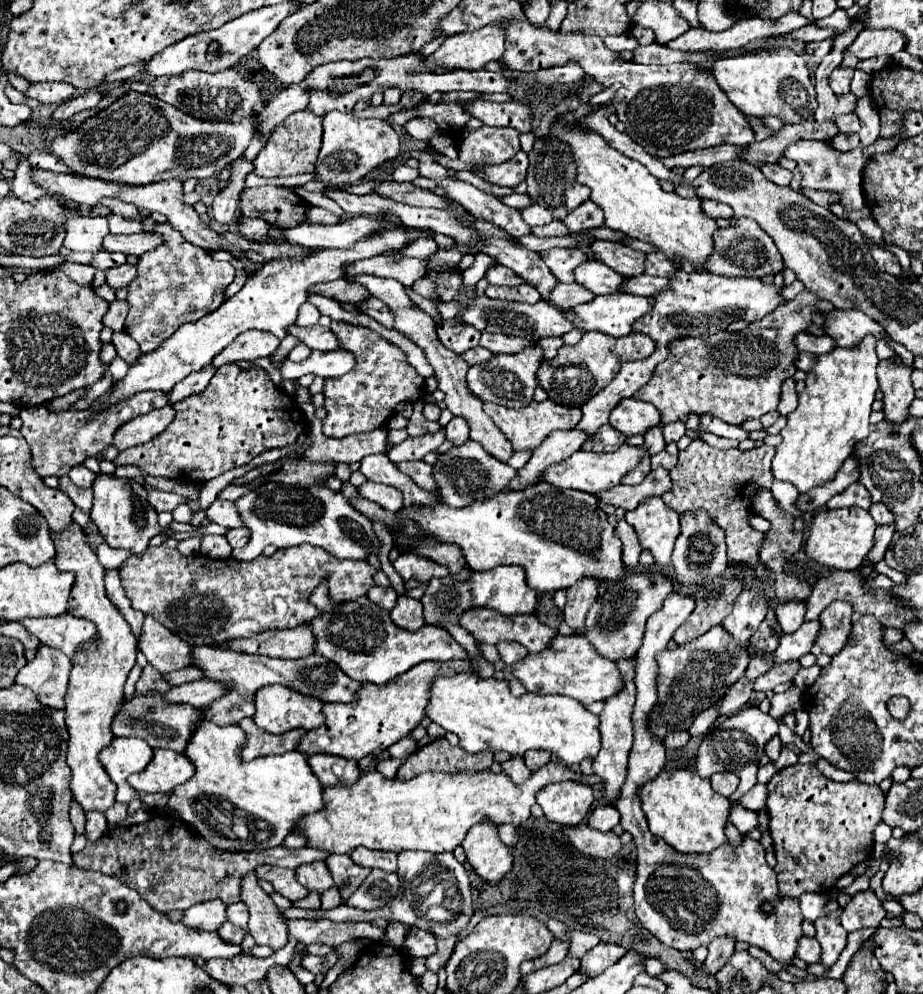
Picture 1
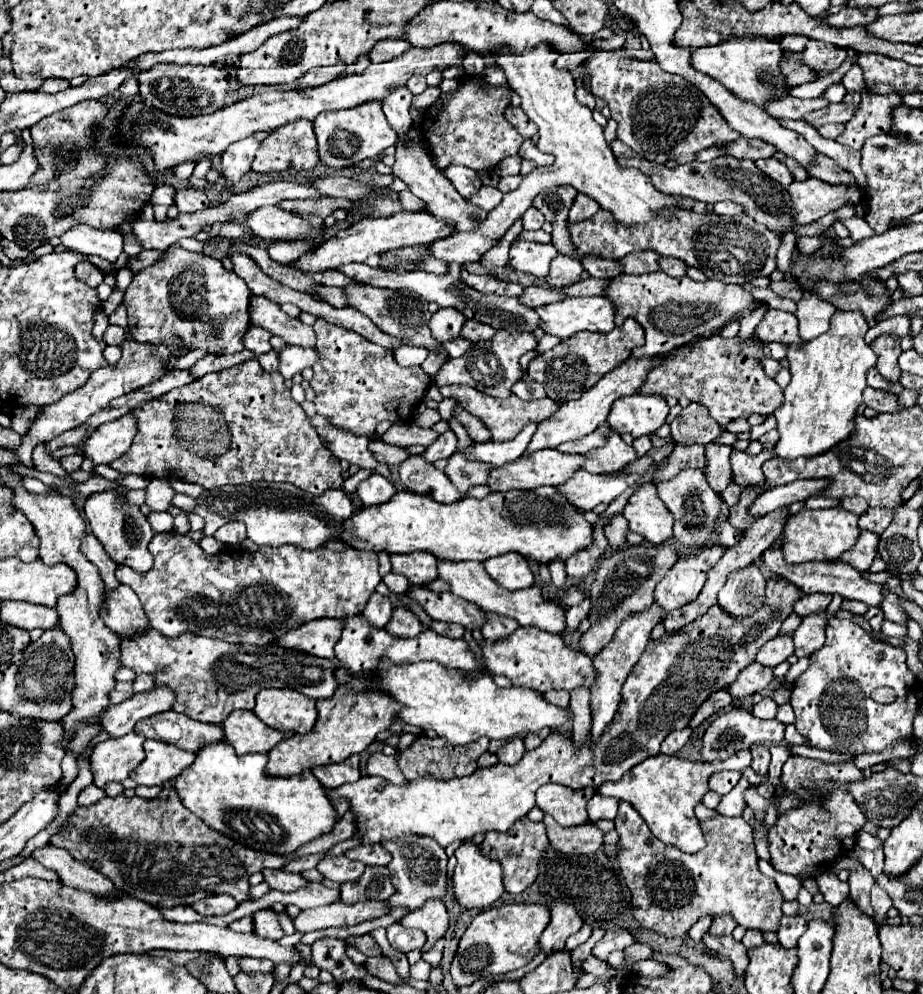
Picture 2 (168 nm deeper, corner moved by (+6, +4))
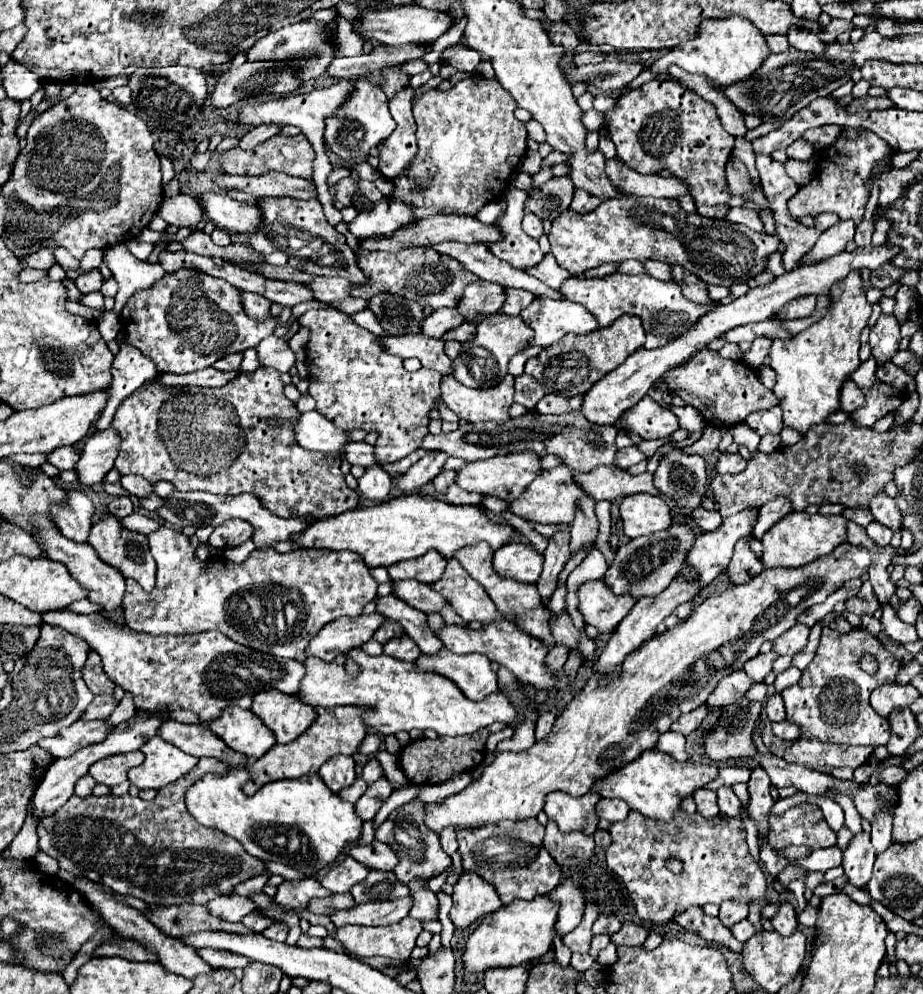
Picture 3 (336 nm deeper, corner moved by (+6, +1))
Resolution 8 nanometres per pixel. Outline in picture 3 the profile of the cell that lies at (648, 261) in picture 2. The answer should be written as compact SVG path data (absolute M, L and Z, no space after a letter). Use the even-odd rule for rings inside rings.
M645 261L645 269L647 275L661 279L661 281L671 281L671 267L667 263L659 263L659 261Z

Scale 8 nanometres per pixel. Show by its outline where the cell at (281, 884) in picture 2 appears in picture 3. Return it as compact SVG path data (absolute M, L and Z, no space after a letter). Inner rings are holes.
M313 877L299 881L283 881L275 895L275 903L283 911L305 911L309 899L313 897L329 897L331 891L321 887L321 883Z

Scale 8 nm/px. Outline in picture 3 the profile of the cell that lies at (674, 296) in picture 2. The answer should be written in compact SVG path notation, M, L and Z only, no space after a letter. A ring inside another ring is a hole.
M613 273L607 277L591 277L591 279L579 279L569 277L563 281L563 287L559 287L559 293L583 305L601 327L609 327L617 317L623 313L637 315L643 321L645 333L647 333L647 349L663 347L681 333L685 333L691 325L695 325L707 311L711 311L717 303L709 305L697 305L683 297L681 287L675 281L659 281L649 275L625 275L625 273Z

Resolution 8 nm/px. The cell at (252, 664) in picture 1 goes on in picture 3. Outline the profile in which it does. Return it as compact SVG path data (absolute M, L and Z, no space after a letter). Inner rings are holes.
M69 609L63 611L47 611L47 615L41 615L43 623L61 627L81 639L85 639L91 649L95 649L103 659L103 669L109 675L109 679L119 685L123 691L131 693L135 699L135 709L151 711L151 709L189 709L199 715L203 723L209 723L211 719L219 717L223 707L237 705L241 709L249 709L253 697L257 691L277 689L281 693L295 695L299 691L299 683L305 675L305 667L297 659L281 659L273 657L269 653L261 653L249 647L243 647L239 643L233 643L219 631L207 631L207 633L193 633L193 635L145 635L133 629L119 627L111 621L107 621L99 613L91 615L79 615Z

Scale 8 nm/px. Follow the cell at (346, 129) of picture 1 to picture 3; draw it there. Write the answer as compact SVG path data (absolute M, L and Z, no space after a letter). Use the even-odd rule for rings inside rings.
M359 75L355 79L355 91L351 93L351 99L339 111L335 111L333 117L325 119L325 143L329 139L329 147L333 153L337 153L345 161L363 161L369 155L371 147L377 147L381 141L385 141L395 129L395 121L387 107L387 95L383 95L381 87L375 87L373 83L367 83L367 77Z

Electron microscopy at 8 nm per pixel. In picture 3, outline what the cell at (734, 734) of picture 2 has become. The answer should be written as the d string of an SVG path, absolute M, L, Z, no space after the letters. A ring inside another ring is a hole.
M781 721L781 723L773 723L771 725L775 737L779 739L785 739L785 741L795 741L799 739L799 725L797 723L791 723L791 721Z

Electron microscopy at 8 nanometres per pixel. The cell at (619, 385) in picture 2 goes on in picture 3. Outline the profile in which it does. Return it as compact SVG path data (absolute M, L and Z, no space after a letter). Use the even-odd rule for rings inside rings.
M867 245L867 247L859 247L853 253L843 251L843 253L833 255L833 257L829 257L829 259L817 263L817 265L797 267L797 269L781 275L781 277L775 277L775 281L769 283L769 285L749 289L747 295L735 299L729 305L719 303L719 307L715 307L715 311L709 311L707 315L703 315L703 319L699 319L699 323L695 323L695 327L691 327L691 331L685 331L683 335L679 335L679 339L673 339L671 343L667 343L667 347L639 349L639 351L635 351L635 355L629 355L629 359L625 359L625 363L621 363L615 371L607 373L599 383L595 383L595 387L591 387L591 391L587 391L585 401L581 405L581 411L587 415L587 419L591 423L617 425L619 417L627 409L631 409L637 401L641 401L647 395L649 387L663 373L667 373L673 367L683 365L697 351L705 349L709 341L721 337L725 331L729 331L733 327L739 327L739 325L745 325L745 323L757 323L757 321L769 319L769 317L773 317L777 313L777 309L781 309L785 303L789 303L791 299L795 299L799 295L827 295L831 285L837 283L839 279L843 279L845 275L849 275L851 271L859 271L863 267L877 269L883 263L889 263L891 257L895 257L897 253L899 253L897 247L887 247L887 245L881 245L881 247Z

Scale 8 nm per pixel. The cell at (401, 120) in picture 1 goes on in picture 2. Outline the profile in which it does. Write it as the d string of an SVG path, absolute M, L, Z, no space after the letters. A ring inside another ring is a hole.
M428 87L422 94L413 97L412 105L419 111L425 111L439 99L441 93L439 87Z

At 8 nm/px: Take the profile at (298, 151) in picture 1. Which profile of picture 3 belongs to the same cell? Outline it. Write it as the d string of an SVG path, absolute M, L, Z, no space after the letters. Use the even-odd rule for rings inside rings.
M299 133L295 137L275 135L251 151L243 151L239 147L223 151L219 157L219 165L225 173L231 173L231 175L263 175L269 171L279 171L279 173L287 173L293 177L311 179L313 159L315 159L315 151L313 151L311 143L307 141L307 137L303 133Z

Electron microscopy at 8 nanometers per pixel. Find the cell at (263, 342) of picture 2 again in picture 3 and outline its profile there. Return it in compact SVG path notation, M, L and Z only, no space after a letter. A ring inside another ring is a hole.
M247 349L247 351L243 353L241 371L243 371L243 373L253 373L257 367L259 367L259 361L257 361L257 355L255 355L255 349Z

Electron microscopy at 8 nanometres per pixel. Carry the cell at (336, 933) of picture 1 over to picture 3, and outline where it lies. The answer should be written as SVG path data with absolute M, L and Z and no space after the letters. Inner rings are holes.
M411 895L395 901L373 901L357 905L349 911L335 911L331 915L331 921L335 927L355 923L355 925L391 925L409 915L409 909L413 907Z

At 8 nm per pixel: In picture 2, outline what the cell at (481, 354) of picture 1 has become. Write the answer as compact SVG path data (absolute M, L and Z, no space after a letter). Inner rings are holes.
M457 338L457 340L451 340L451 342L443 344L443 346L445 346L445 350L447 350L447 354L449 354L451 358L459 358L459 356L467 354L473 344L471 344L469 340L465 340L465 338Z

